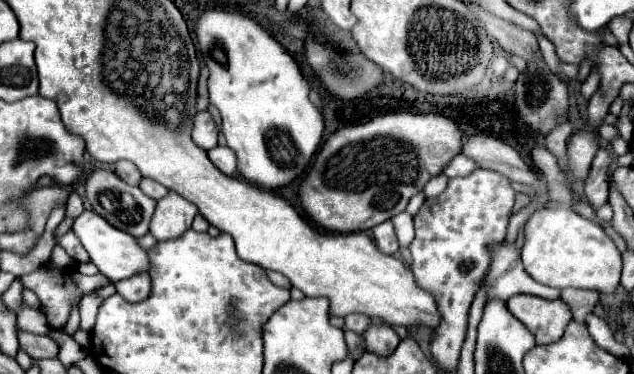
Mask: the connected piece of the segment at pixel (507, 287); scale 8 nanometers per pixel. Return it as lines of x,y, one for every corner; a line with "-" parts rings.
500,243
492,247
492,263
486,273
484,285
488,287
488,297
510,299
516,293
530,293
544,299
558,299
560,289
536,283
522,267
516,245

